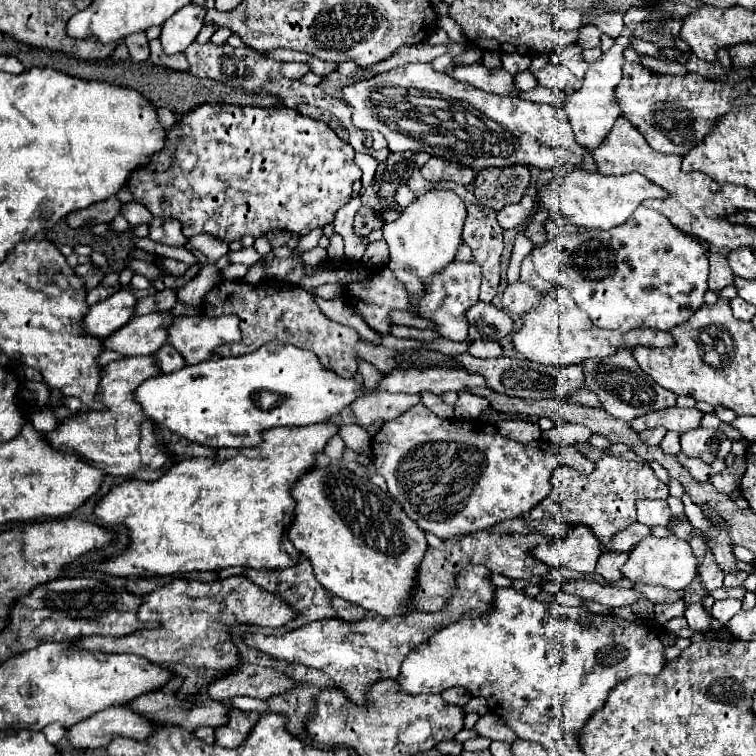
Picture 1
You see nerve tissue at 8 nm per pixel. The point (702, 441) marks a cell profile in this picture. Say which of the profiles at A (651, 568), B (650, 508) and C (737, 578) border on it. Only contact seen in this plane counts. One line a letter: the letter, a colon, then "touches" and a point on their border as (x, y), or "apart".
A: apart
B: apart
C: apart

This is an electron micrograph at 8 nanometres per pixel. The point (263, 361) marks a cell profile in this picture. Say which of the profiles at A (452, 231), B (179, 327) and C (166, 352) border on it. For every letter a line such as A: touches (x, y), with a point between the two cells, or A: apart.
A: apart
B: touches (200, 361)
C: touches (173, 371)

